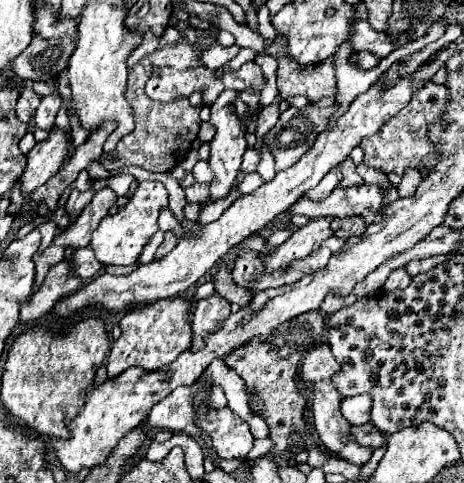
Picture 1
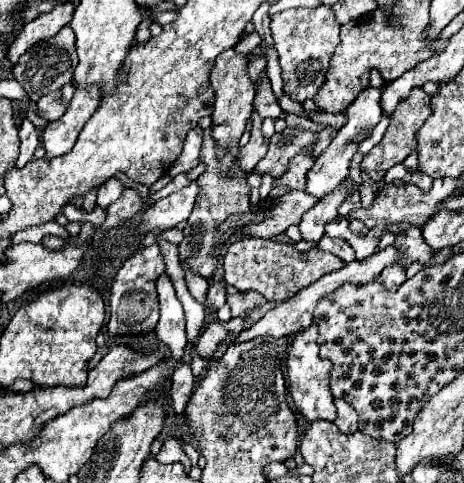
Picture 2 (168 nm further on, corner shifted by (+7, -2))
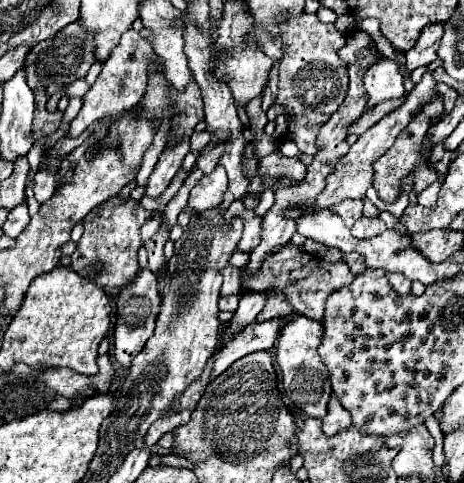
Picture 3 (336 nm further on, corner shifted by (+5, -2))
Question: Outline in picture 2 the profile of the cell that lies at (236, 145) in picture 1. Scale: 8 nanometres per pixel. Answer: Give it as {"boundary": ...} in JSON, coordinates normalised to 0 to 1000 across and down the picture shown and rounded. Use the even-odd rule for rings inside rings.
{"boundary":[[[496,99],[466,120],[461,145],[453,153],[457,182],[466,186],[466,215],[461,215],[461,236],[457,236],[457,248],[466,253],[466,261],[457,269],[457,282],[470,294],[470,327],[478,327],[487,319],[483,302],[513,298],[513,290],[530,265],[530,253],[539,248],[539,236],[543,236],[552,178],[534,161],[534,128],[539,128],[539,120],[530,112],[513,112],[513,108],[504,108],[502,99]]]}

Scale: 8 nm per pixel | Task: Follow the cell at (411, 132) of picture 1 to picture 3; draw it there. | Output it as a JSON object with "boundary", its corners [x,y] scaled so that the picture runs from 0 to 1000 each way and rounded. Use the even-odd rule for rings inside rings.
{"boundary":[[[935,203],[927,215],[918,215],[918,219],[901,232],[901,240],[888,244],[884,261],[875,261],[875,265],[858,277],[849,302],[845,302],[832,319],[823,319],[823,323],[802,340],[802,344],[806,344],[802,385],[815,393],[815,410],[819,410],[819,414],[828,414],[828,418],[849,418],[849,414],[858,410],[862,393],[866,393],[866,373],[871,373],[875,364],[892,364],[897,398],[901,398],[901,393],[914,393],[922,381],[931,381],[931,377],[940,373],[935,352],[909,331],[909,319],[905,319],[905,315],[909,315],[909,286],[914,286],[914,277],[918,277],[918,269],[922,269],[922,261],[927,261],[927,253],[931,253],[935,244],[948,244],[953,236],[957,236],[957,211],[944,207],[944,203]]]}

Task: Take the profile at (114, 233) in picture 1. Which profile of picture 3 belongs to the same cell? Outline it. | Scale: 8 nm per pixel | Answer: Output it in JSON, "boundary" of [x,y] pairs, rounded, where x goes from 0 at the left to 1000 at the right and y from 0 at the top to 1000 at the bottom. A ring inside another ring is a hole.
{"boundary":[[[466,344],[461,356],[435,364],[435,373],[414,389],[409,414],[397,435],[427,443],[470,427],[470,418],[478,418],[478,402],[487,398],[487,377],[487,356],[478,352],[478,344]]]}

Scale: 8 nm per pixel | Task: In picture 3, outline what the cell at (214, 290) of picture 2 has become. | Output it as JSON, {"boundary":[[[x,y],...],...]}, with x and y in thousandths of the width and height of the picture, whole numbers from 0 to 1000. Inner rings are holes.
{"boundary":[[[487,551],[478,559],[483,567],[483,588],[474,596],[474,609],[478,613],[496,613],[496,609],[513,609],[517,605],[517,584],[513,584],[513,555],[500,555],[500,551]]]}

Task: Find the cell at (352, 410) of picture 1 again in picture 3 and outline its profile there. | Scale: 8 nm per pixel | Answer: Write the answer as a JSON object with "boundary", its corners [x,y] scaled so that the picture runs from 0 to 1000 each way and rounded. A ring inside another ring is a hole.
{"boundary":[[[716,820],[711,832],[707,832],[707,853],[703,853],[703,861],[694,865],[694,890],[698,890],[698,899],[703,899],[703,903],[720,903],[724,894],[741,890],[741,886],[754,882],[754,878],[759,878],[754,857],[746,853],[746,845],[733,841],[728,824]]]}

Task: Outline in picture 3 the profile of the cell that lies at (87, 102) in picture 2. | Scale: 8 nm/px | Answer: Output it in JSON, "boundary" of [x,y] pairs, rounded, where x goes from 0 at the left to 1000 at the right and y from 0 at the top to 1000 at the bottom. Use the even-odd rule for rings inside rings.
{"boundary":[[[276,62],[272,70],[263,70],[254,104],[237,112],[237,120],[224,128],[220,149],[211,153],[211,166],[177,199],[177,224],[168,240],[151,253],[147,282],[168,286],[198,253],[237,236],[254,236],[254,228],[280,228],[280,219],[289,219],[289,211],[306,203],[306,186],[315,186],[315,145],[323,128],[336,128],[328,91],[315,79],[306,79],[293,62]],[[254,186],[263,186],[263,195],[254,195]]]}

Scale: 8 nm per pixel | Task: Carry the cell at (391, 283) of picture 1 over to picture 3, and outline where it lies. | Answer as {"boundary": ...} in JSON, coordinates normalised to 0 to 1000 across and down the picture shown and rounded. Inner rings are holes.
{"boundary":[[[832,567],[832,576],[836,576],[841,592],[849,592],[849,600],[853,600],[858,609],[884,609],[888,584],[884,584],[875,571],[866,571],[866,567]]]}

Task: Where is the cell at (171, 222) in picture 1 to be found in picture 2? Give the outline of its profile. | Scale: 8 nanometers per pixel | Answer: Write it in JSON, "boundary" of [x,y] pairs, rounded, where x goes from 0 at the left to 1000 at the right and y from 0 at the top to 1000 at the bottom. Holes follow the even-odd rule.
{"boundary":[[[405,563],[405,567],[401,567],[401,584],[405,584],[409,609],[414,609],[431,629],[448,634],[448,617],[444,617],[444,609],[448,609],[448,584],[444,584],[440,576],[431,576],[427,567],[418,567],[418,563]]]}

